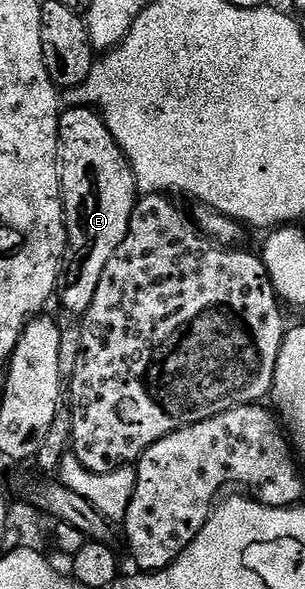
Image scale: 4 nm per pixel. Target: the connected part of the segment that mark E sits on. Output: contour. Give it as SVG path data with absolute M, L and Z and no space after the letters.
M68 107L60 116L60 195L64 198L64 224L68 230L68 252L60 272L58 300L76 317L83 316L94 301L106 261L126 237L138 192L136 178L118 141L110 133L100 112L91 107Z

